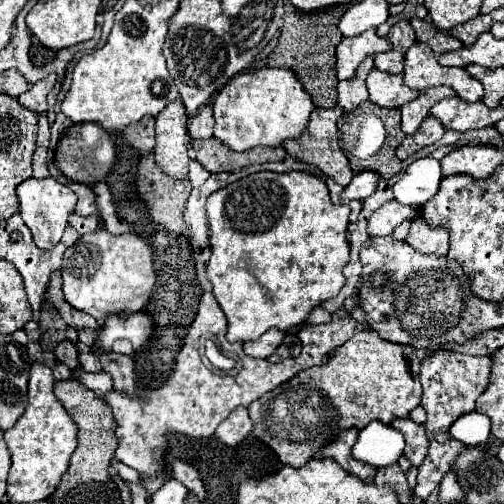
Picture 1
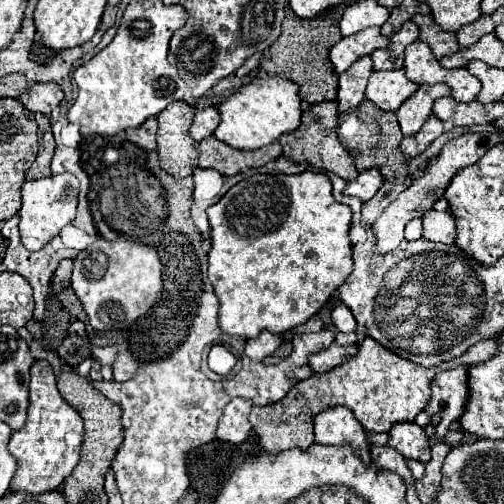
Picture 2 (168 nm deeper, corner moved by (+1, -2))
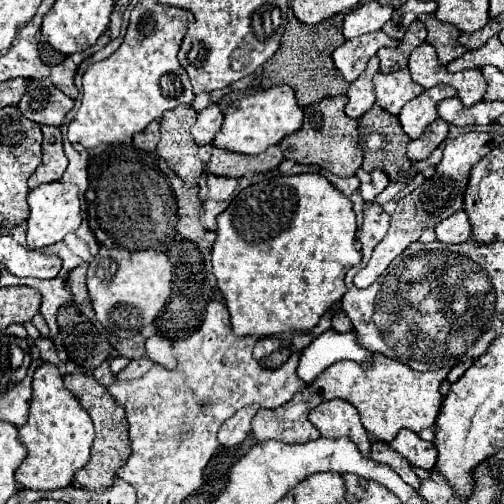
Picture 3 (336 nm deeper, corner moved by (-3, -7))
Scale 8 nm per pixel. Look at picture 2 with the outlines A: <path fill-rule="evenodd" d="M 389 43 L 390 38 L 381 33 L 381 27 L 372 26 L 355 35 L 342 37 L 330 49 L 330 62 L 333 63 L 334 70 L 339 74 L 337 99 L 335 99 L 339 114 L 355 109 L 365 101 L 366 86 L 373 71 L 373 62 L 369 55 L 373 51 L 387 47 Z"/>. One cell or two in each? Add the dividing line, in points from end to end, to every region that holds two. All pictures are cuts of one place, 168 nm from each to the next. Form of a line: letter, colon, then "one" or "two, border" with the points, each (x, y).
A: two, border (368, 56), (366, 54), (360, 56), (339, 74)

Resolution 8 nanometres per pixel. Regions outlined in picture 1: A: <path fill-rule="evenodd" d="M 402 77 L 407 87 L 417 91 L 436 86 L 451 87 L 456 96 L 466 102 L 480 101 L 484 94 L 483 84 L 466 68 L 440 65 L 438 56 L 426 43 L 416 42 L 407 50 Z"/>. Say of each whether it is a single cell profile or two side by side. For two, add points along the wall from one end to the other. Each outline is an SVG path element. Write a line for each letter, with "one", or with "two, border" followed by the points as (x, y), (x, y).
A: one

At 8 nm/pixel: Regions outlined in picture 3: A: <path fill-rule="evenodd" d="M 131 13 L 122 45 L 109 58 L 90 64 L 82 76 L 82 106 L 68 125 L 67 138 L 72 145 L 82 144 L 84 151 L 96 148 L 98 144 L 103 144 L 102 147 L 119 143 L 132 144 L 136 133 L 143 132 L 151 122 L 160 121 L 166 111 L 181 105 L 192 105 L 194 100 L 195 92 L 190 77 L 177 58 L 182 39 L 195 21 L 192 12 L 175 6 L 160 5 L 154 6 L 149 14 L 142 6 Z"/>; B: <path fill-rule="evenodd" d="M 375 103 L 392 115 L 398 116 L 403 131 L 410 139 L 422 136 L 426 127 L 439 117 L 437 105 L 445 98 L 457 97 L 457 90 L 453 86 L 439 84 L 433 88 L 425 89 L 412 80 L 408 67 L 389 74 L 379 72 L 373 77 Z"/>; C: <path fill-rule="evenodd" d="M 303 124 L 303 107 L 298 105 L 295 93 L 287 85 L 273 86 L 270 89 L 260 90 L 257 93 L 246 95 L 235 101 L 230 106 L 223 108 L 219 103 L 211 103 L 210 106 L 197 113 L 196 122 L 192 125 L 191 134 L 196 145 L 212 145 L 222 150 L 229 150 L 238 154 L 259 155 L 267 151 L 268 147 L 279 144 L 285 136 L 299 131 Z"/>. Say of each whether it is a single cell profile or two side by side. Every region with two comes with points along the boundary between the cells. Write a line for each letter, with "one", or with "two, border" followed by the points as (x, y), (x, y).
A: one
B: two, border (424, 88), (401, 108), (398, 115)
C: two, border (224, 108), (223, 120), (219, 130), (213, 136), (211, 144)

